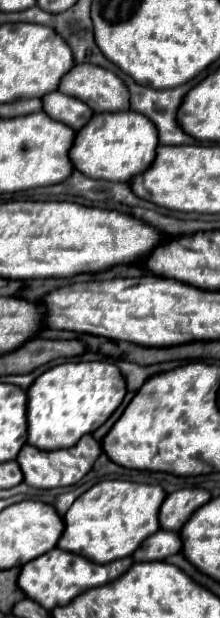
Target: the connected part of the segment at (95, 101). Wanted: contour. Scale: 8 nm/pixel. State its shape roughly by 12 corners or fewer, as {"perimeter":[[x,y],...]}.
{"perimeter":[[82,63],[60,91],[94,113],[130,109],[130,91],[112,71]]}

